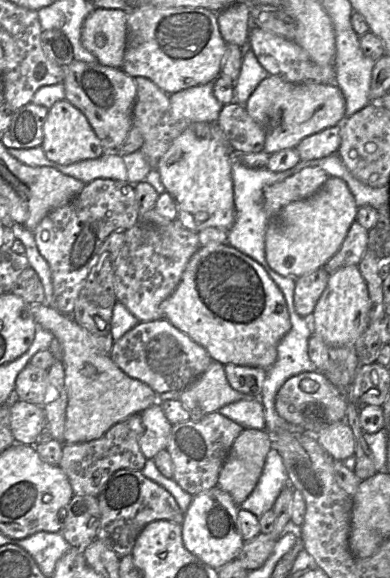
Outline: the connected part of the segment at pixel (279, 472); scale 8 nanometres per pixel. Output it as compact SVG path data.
M271 447L255 488L239 505L239 508L259 518L273 508L278 495L288 484L288 475L283 460L278 451Z

